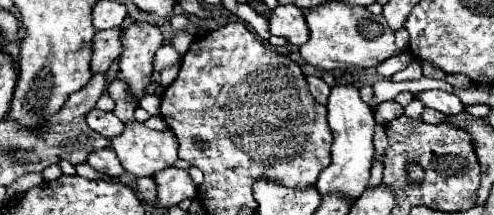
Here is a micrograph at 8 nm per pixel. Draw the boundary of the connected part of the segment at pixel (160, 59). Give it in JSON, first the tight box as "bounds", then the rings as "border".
{"bounds":[155,44,181,70],"border":[[[165,44],[165,46],[161,46],[159,50],[157,50],[157,54],[155,54],[155,70],[165,70],[165,68],[171,68],[173,64],[177,64],[177,62],[181,62],[179,60],[179,54],[177,54],[177,50],[175,50],[175,46],[171,46],[171,44]]]}

